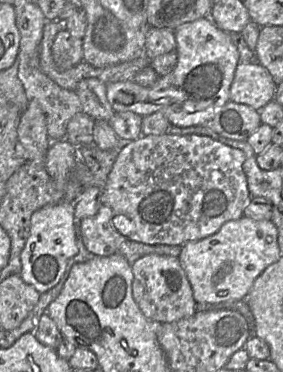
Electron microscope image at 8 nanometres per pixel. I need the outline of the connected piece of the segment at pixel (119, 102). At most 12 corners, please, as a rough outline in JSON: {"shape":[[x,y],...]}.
{"shape":[[210,17],[174,32],[177,64],[150,87],[107,84],[114,112],[209,123],[240,62]]}

